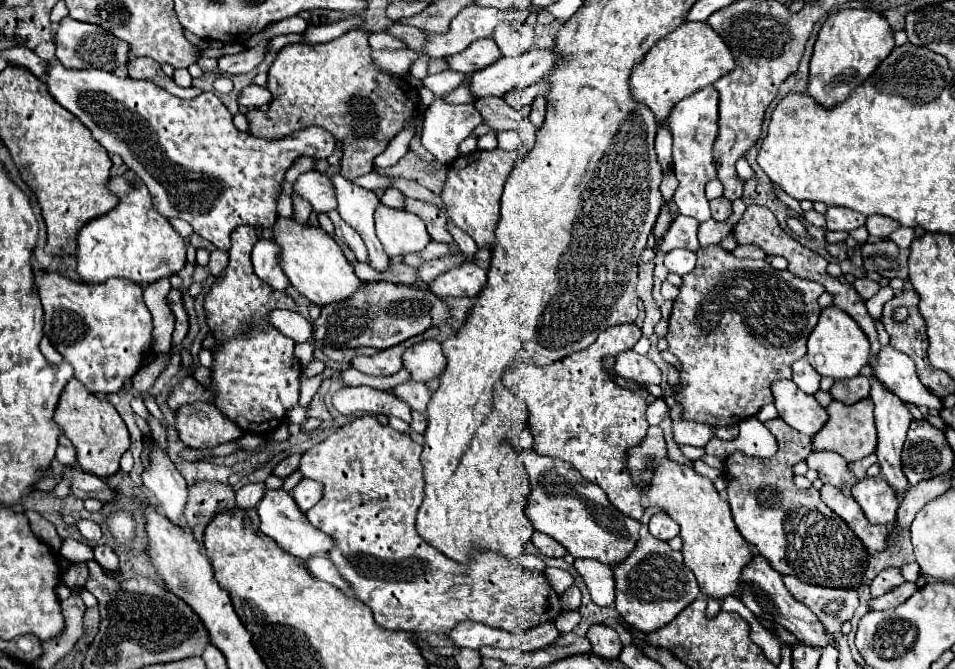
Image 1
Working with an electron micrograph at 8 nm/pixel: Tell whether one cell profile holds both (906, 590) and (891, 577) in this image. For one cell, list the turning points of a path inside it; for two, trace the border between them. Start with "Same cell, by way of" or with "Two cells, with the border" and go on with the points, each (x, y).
Two cells, with the border (872, 599), (887, 594), (887, 592), (890, 592), (893, 588), (900, 586), (906, 581)

